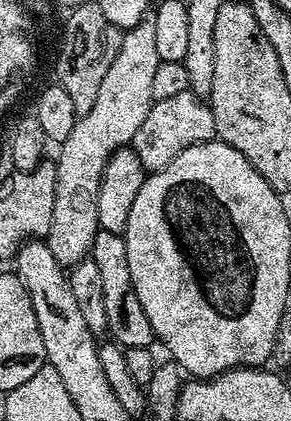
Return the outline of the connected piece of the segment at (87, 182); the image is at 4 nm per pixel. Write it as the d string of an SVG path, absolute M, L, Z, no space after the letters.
M153 18L141 20L122 33L120 51L88 114L78 117L72 134L64 138L56 157L56 206L52 208L52 226L44 237L52 258L59 266L73 266L87 259L90 247L99 232L96 198L108 158L116 150L133 145L136 130L148 118L152 98L152 82L156 79L156 22Z

